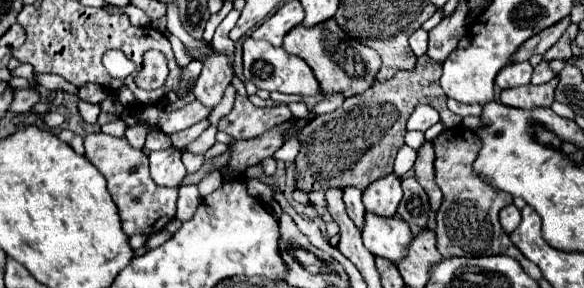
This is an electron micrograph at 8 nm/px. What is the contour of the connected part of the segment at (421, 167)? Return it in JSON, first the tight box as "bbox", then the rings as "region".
{"bbox":[414,143,442,231],"region":[[[424,143],[418,149],[418,159],[414,163],[414,175],[416,175],[418,183],[424,187],[424,191],[428,193],[428,201],[430,201],[428,229],[434,231],[436,229],[436,211],[442,203],[442,191],[434,181],[434,149],[432,149],[432,143]]]}

